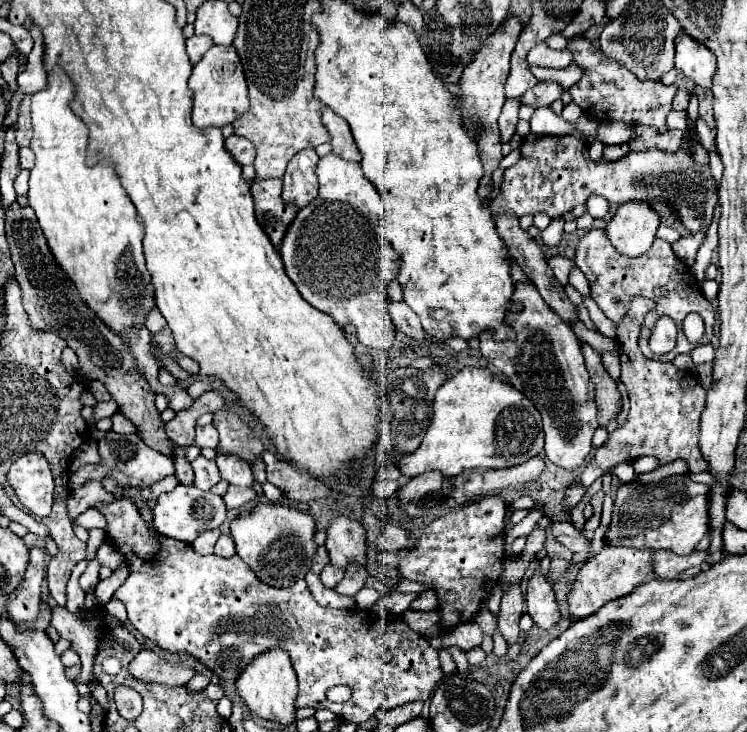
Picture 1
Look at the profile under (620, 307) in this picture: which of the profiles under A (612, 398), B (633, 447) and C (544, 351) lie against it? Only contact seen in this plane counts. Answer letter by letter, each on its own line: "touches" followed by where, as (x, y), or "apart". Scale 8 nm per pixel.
A: apart
B: touches (641, 325)
C: apart

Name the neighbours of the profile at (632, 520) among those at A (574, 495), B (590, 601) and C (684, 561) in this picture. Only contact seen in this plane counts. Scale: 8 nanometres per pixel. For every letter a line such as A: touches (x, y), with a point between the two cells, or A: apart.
A: apart
B: touches (631, 546)
C: touches (675, 552)

